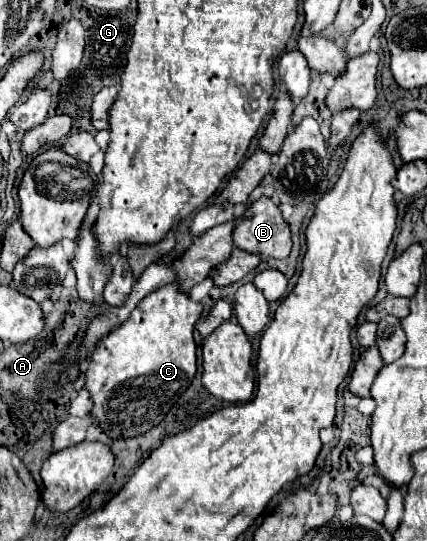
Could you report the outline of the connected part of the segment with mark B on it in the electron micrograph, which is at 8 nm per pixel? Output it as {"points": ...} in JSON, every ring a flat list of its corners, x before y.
{"points":[[265,195,249,203,243,221,233,231,233,241,239,249,259,257,287,259,291,253,289,225,281,209]]}

